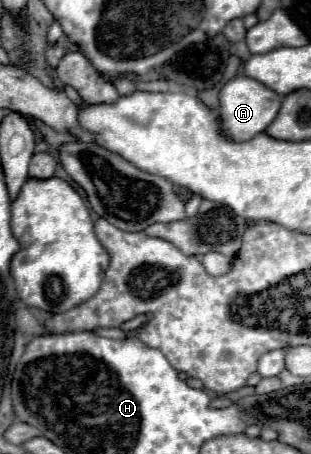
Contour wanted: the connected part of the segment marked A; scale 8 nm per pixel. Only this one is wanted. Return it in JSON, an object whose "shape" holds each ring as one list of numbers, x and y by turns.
{"shape":[[249,76,233,78,231,82,227,82,223,86,223,90,219,94,219,102,221,102,219,118,221,118,221,124,223,124,223,132,235,142,251,140,259,132,267,130,267,126,275,120,275,116,281,108,281,100,283,98,277,92,273,92,271,88,267,88,259,80,253,80]]}

